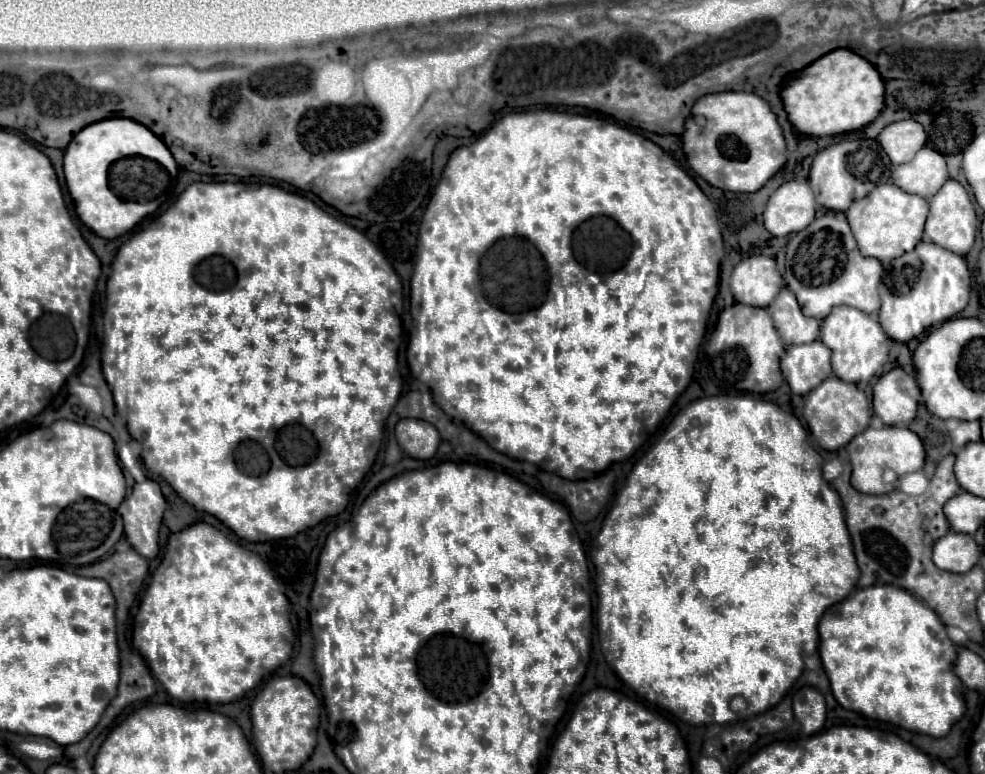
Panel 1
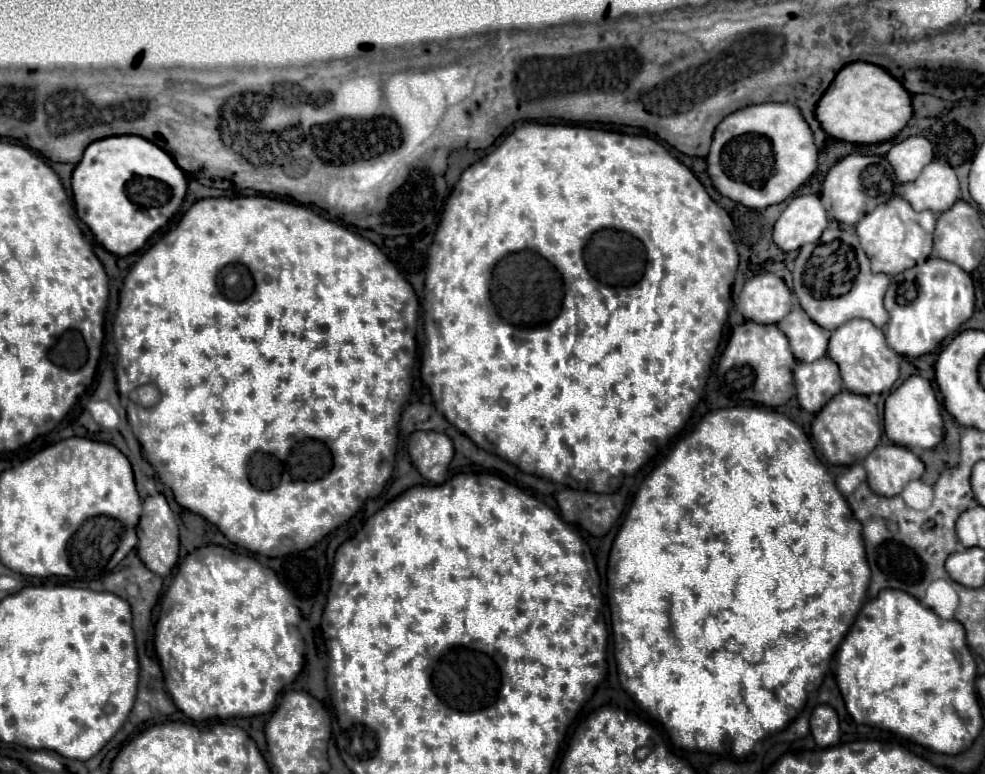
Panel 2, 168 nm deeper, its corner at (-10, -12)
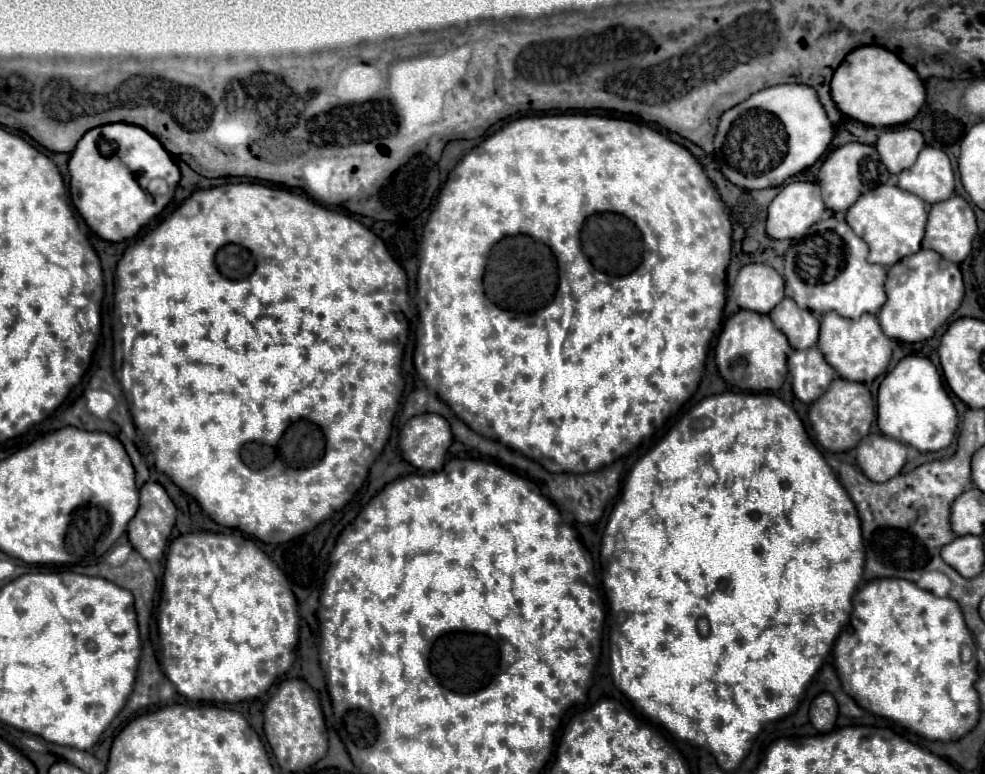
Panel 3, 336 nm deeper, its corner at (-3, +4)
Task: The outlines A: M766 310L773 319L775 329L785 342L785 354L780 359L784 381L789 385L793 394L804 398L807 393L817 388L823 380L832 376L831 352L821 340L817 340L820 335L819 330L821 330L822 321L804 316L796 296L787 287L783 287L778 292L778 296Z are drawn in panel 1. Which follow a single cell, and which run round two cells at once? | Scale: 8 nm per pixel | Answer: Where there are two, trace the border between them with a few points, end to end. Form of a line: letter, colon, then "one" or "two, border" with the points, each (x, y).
A: two, border (816, 340), (806, 343), (785, 344)

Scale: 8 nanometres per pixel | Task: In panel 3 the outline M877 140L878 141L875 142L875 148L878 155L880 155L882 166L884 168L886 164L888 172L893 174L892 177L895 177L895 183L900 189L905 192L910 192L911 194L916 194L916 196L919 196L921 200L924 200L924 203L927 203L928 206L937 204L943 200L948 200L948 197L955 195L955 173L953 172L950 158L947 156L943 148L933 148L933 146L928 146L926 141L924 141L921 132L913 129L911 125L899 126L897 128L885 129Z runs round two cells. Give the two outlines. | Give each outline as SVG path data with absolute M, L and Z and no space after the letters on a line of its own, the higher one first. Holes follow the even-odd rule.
M911 125L885 129L877 140L875 148L878 155L880 155L882 166L884 168L886 164L888 172L893 174L892 177L899 175L900 172L903 172L907 168L911 168L916 163L919 152L927 145L923 134L913 129Z
M927 144L919 152L916 163L895 176L895 183L931 206L955 195L954 174L950 158L943 148Z

